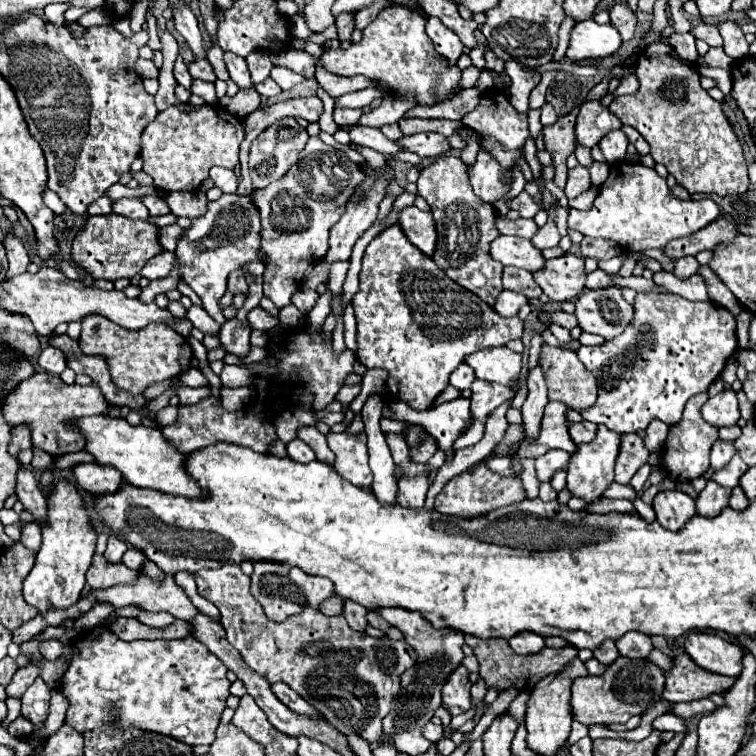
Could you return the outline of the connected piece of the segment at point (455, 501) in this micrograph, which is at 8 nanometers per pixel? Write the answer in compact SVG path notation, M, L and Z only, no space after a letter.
M474 464L470 466L466 472L454 476L444 490L436 496L434 508L440 514L448 514L448 516L462 516L462 518L474 518L480 514L486 514L494 508L502 508L502 506L510 506L516 504L520 500L526 498L524 486L518 478L504 478L496 472L492 472L486 464Z

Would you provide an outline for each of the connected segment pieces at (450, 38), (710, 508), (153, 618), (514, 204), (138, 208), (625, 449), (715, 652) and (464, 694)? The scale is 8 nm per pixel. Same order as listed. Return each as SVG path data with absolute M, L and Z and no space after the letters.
M432 16L426 20L426 34L434 44L434 50L448 62L448 66L454 66L464 50L460 38L450 28L446 28L438 18Z
M708 480L706 488L700 492L696 500L696 510L700 516L718 516L722 508L728 506L730 500L730 488L724 488L712 480Z
M140 612L136 618L142 624L152 626L152 628L166 628L166 626L170 626L174 622L172 614L168 614L168 612L156 612L156 614L152 614L152 612Z
M526 190L520 196L516 196L514 200L510 200L510 208L518 210L522 218L534 218L536 212L540 210L540 206L536 204L536 200Z
M122 198L114 202L114 212L130 220L146 220L150 216L148 208L138 198Z
M624 434L620 444L620 454L616 460L616 478L618 484L628 484L636 470L646 464L650 452L644 446L644 440L638 434Z
M690 634L684 644L688 656L704 670L738 678L742 672L742 648L716 634Z
M460 666L452 678L444 684L444 694L442 700L446 706L458 706L462 712L468 712L472 708L470 704L470 680L468 680L468 670Z

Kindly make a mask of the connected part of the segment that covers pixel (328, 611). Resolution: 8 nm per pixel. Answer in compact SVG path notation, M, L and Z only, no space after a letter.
M332 596L332 598L324 600L320 604L320 612L326 614L326 616L338 616L338 614L342 614L342 598L340 596Z

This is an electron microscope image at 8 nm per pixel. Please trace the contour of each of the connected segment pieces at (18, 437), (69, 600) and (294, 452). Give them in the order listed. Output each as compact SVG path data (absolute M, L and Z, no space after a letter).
M20 424L12 430L12 440L10 440L10 454L18 456L20 450L26 450L32 446L32 440L30 440L30 428L28 424Z
M60 480L54 492L48 496L48 514L42 522L42 546L36 554L36 564L28 578L24 580L24 600L36 606L42 614L50 608L68 608L76 604L80 592L86 584L86 570L92 562L96 548L96 532L90 516L84 508L84 500L78 490L68 482Z
M296 438L296 440L288 442L288 444L286 444L286 448L288 448L288 456L290 456L292 460L300 462L300 464L306 464L306 462L316 460L316 456L314 456L312 448L310 448L304 440L298 440L298 438Z

